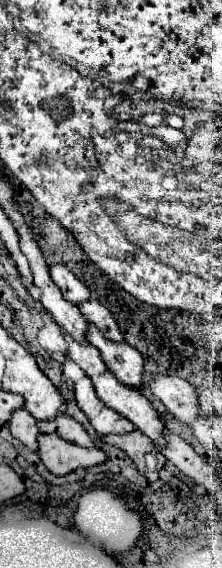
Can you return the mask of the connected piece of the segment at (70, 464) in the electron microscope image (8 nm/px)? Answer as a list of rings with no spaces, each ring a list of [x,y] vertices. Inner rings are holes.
[[[55,433],[39,435],[39,459],[53,475],[67,475],[79,467],[93,467],[105,461],[101,449],[85,449],[61,439]]]

